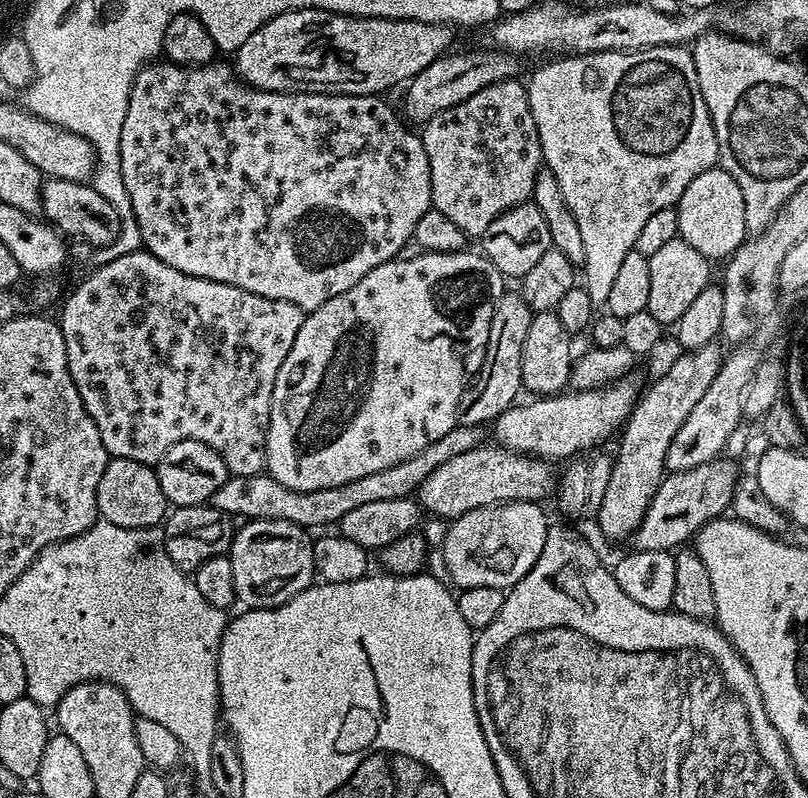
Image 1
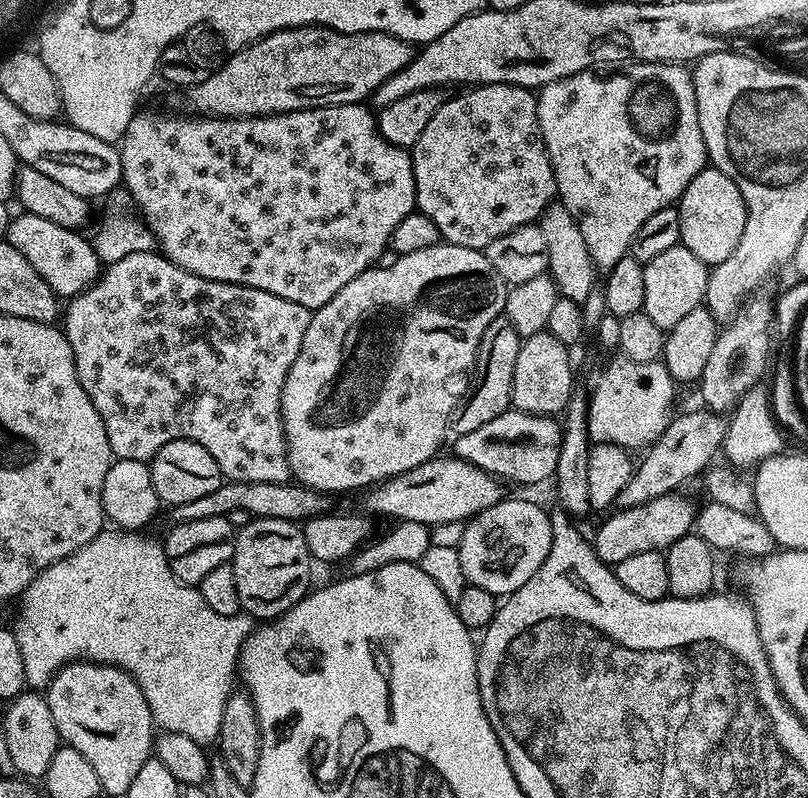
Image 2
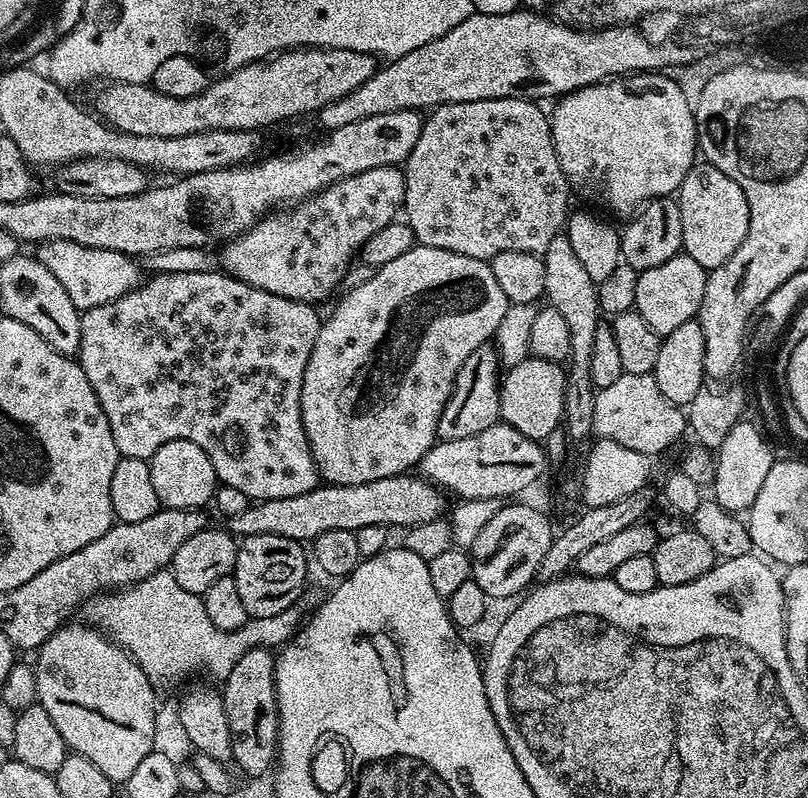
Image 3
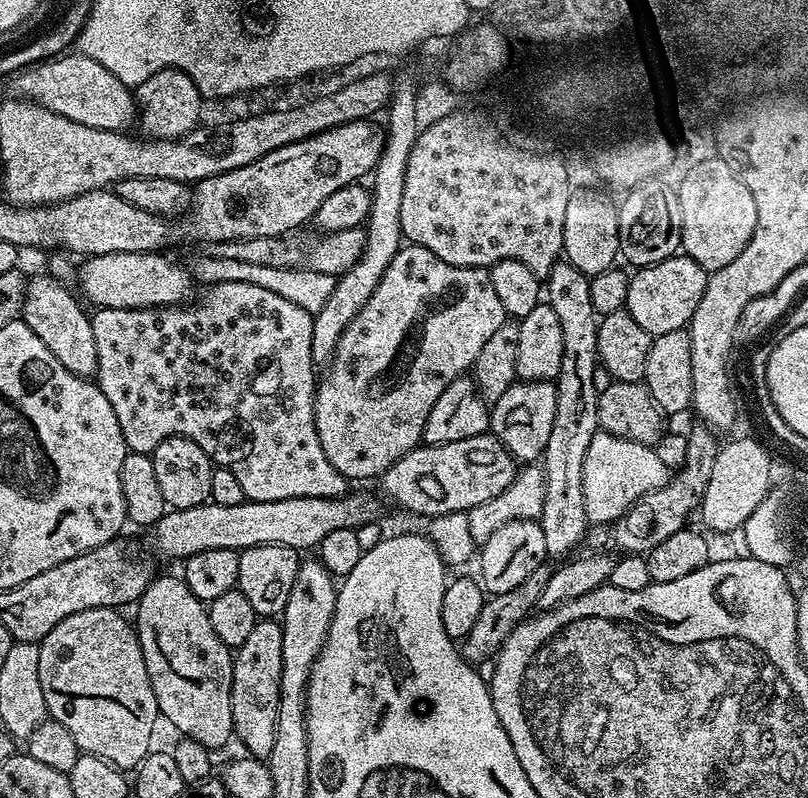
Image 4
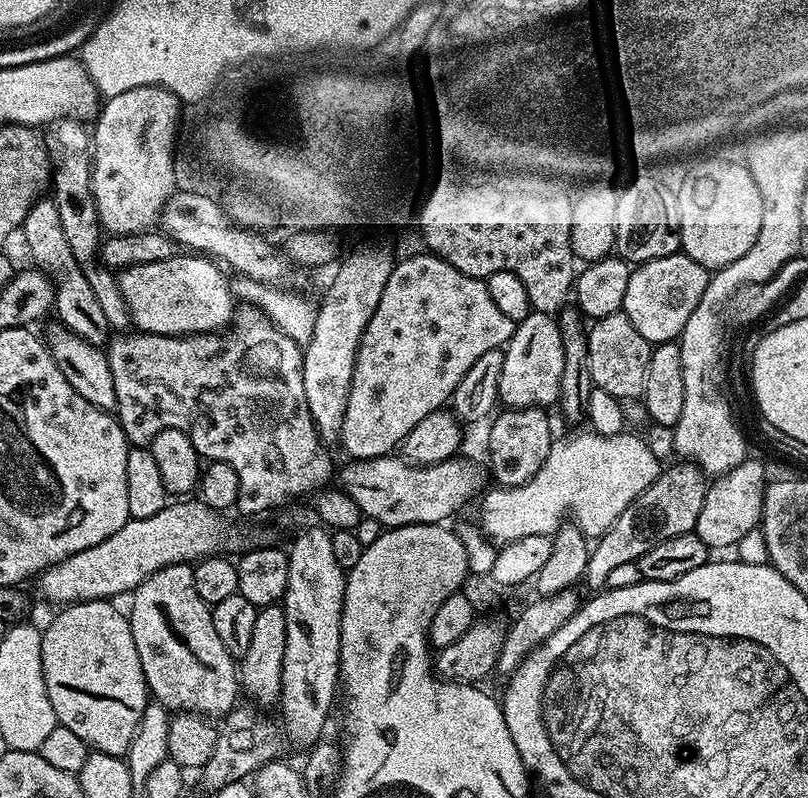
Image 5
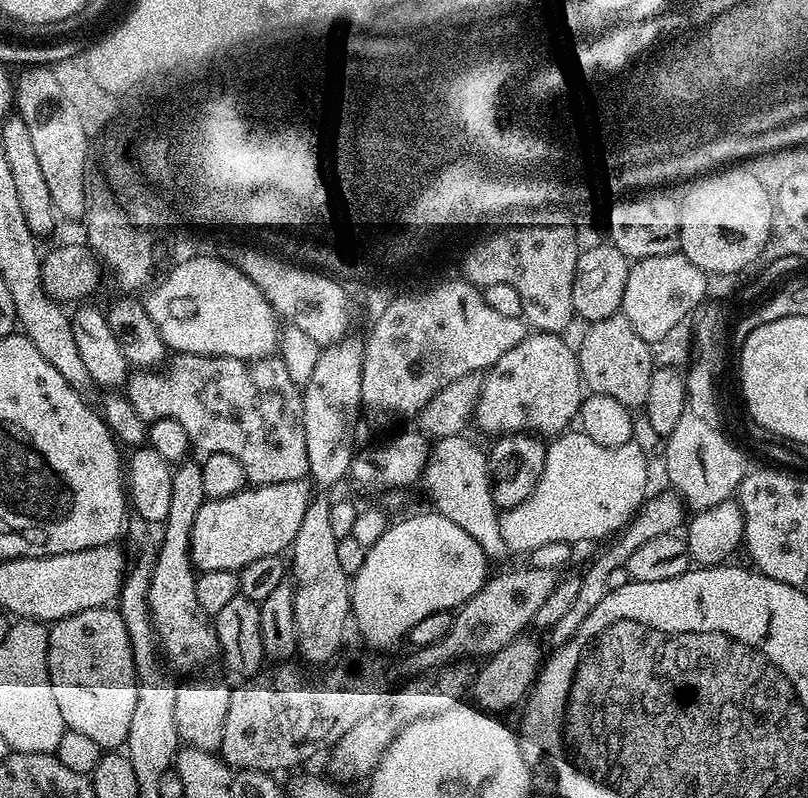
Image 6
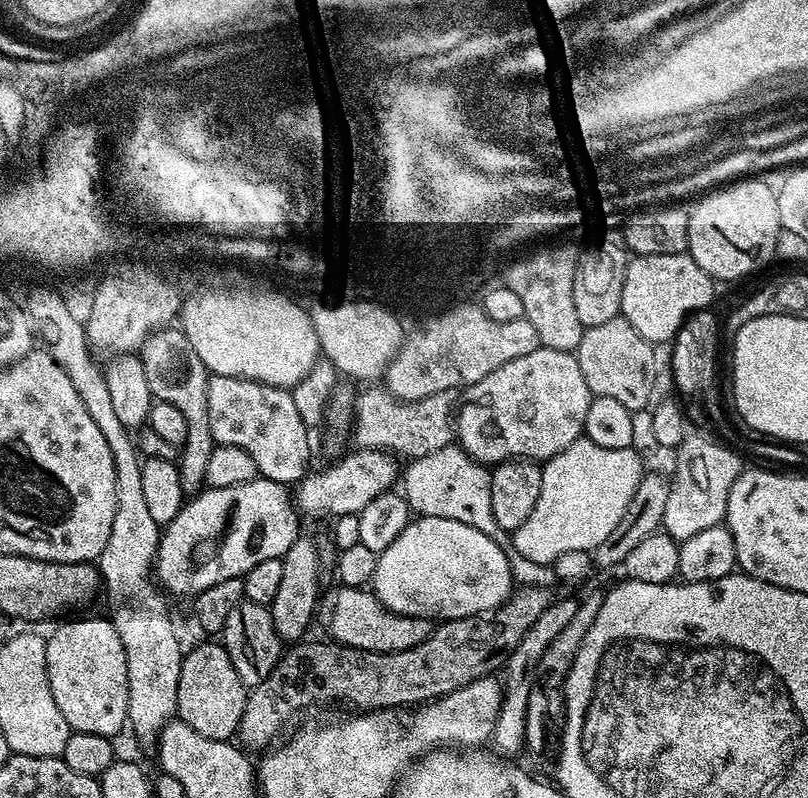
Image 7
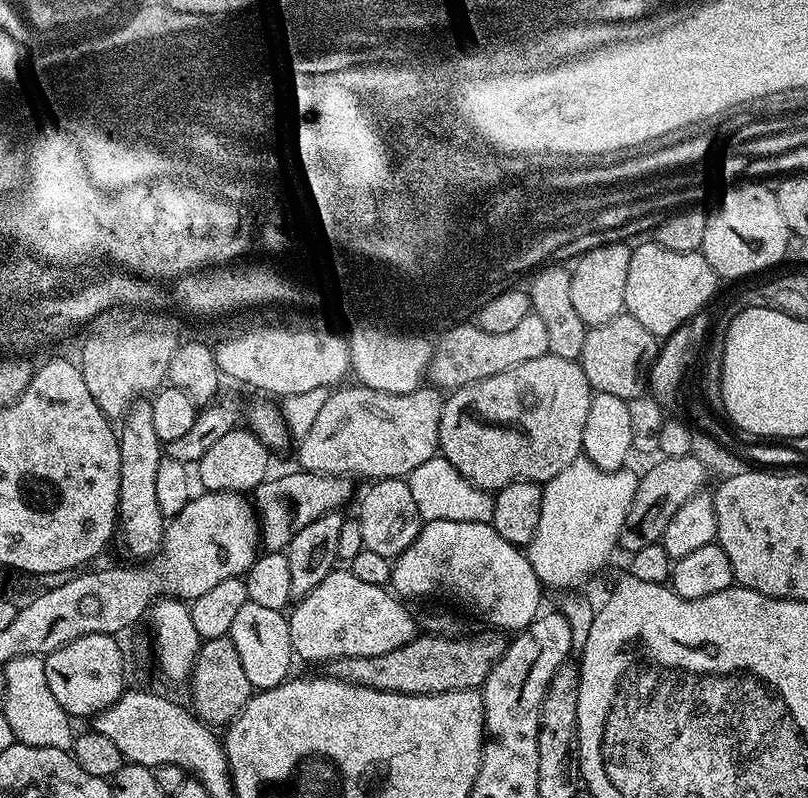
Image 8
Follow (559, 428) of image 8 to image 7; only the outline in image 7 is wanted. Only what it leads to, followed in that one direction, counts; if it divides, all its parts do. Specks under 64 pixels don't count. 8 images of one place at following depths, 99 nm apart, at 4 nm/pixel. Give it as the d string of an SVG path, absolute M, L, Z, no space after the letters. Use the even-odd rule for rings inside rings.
M543 346L522 354L522 358L514 358L514 362L506 362L506 366L498 366L494 374L486 374L482 382L467 385L463 392L464 400L462 396L454 416L454 436L465 454L485 466L504 464L508 460L547 462L562 454L566 446L585 435L587 410L594 399L575 355Z

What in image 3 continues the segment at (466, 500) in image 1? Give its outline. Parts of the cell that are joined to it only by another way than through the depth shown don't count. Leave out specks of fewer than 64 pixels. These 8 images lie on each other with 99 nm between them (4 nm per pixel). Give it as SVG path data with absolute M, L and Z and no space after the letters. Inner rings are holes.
M416 474L378 478L378 482L362 482L354 486L325 483L306 494L294 494L294 498L249 503L242 514L231 517L230 528L240 538L254 534L282 534L282 538L301 542L314 541L318 534L326 534L326 530L356 533L360 527L371 525L407 530L441 519L445 515L444 499L446 496L441 489Z

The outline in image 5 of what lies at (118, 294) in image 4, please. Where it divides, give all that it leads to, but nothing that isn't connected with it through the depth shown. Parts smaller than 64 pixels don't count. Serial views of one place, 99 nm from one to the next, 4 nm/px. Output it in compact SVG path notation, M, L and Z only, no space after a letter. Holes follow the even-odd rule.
M177 254L165 260L130 265L119 273L118 279L132 324L141 332L159 336L197 336L227 328L234 315L234 297L229 277L224 277L223 271L225 269L215 259L204 254Z

